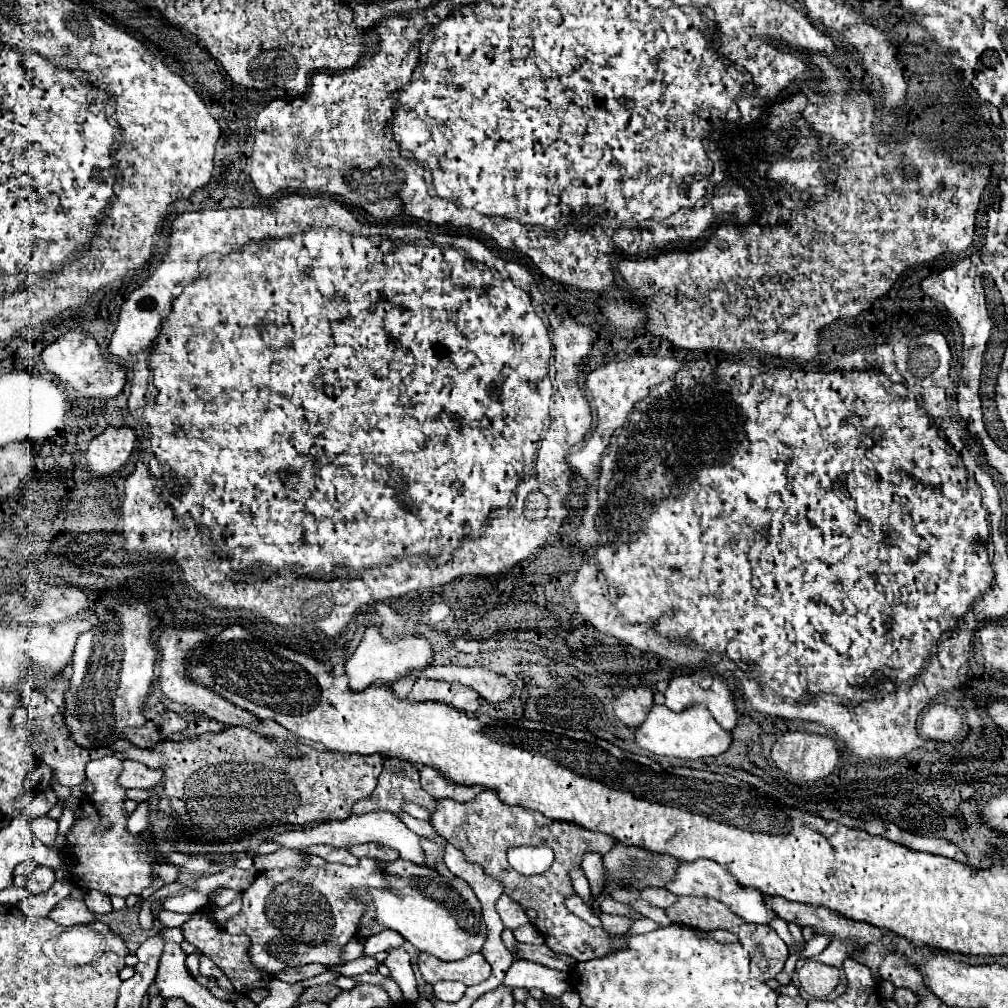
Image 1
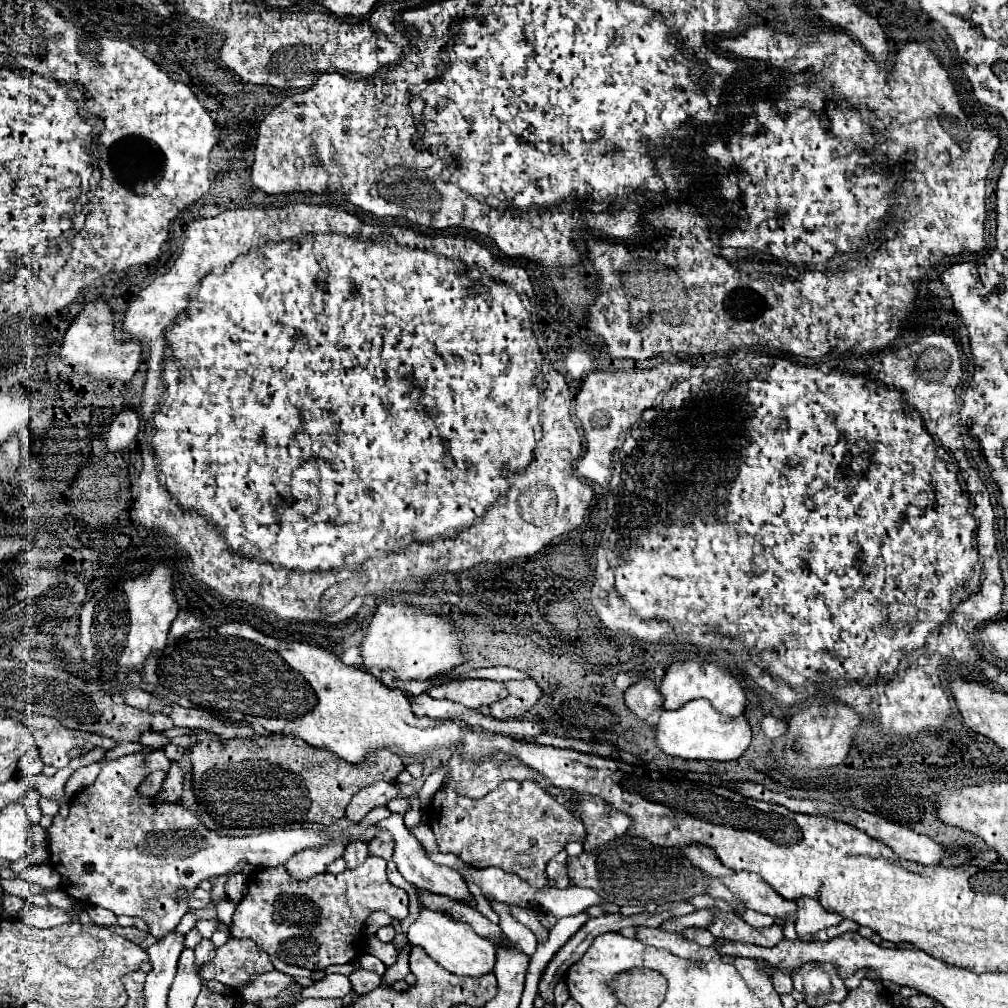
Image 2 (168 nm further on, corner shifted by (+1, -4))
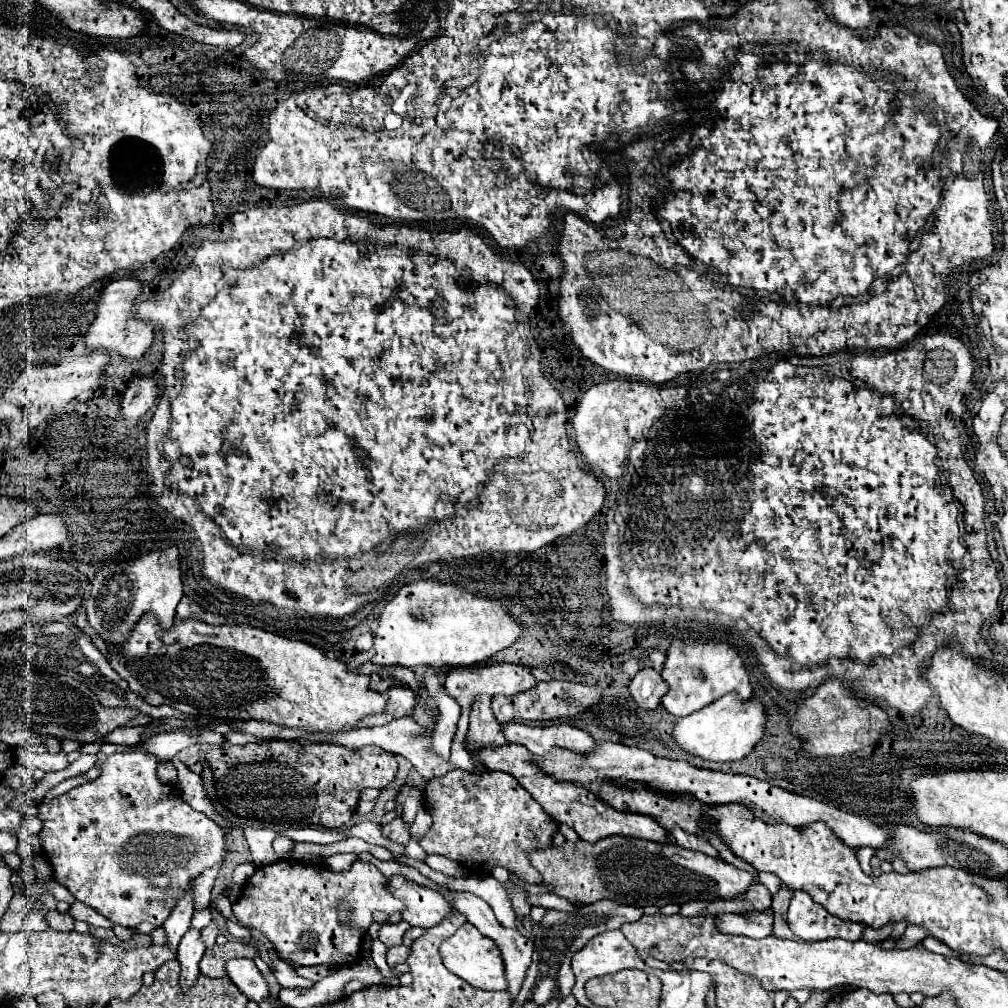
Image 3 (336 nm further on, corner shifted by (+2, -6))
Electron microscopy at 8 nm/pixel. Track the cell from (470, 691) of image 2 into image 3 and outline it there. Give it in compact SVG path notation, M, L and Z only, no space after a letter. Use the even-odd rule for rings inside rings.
M495 663L495 665L481 665L479 671L467 671L467 669L451 669L444 686L447 695L451 695L459 705L461 711L471 711L471 705L477 701L477 697L481 695L489 695L489 697L497 697L497 695L517 695L523 693L527 689L531 689L533 685L537 685L537 681L533 679L531 671L527 667L521 665L511 665L511 663Z

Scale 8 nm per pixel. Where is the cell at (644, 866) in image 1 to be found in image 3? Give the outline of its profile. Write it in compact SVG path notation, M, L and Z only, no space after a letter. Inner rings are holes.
M605 837L595 845L585 841L565 843L563 847L549 847L533 851L533 867L543 875L543 883L555 883L553 893L567 897L571 903L591 905L599 899L613 899L621 905L683 905L687 901L717 901L743 897L755 883L755 875L713 859L701 851L683 849L675 843L655 843L635 837Z

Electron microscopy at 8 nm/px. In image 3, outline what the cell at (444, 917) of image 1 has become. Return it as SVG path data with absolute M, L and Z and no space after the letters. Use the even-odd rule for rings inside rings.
M465 923L459 927L459 931L445 939L439 947L439 955L445 963L445 967L455 973L457 977L461 977L463 981L467 981L473 987L479 989L493 989L493 991L503 991L507 981L505 981L505 973L503 973L503 961L501 961L501 953L497 949L497 945L487 939L485 935L481 935L471 923Z

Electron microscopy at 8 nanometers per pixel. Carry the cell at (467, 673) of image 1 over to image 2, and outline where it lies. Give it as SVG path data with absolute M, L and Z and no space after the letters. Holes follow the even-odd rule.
M534 679L524 681L508 681L506 683L510 695L490 706L490 715L494 719L516 719L530 711L536 701L542 697L542 689Z

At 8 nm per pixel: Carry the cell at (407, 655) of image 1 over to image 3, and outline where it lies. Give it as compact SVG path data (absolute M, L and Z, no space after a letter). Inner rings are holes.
M427 579L427 581L411 581L407 583L405 587L401 587L401 591L385 605L385 609L381 611L379 615L379 627L375 631L375 657L371 659L373 663L377 665L401 665L401 667L417 667L417 665L431 665L431 667L471 667L475 663L483 663L487 661L489 657L493 657L497 651L505 649L507 645L511 645L521 633L521 625L507 613L505 607L501 607L499 603L495 601L489 601L487 597L479 597L479 595L473 595L473 593L467 593L467 591L459 591L455 587L449 587L449 585L439 585L437 579Z

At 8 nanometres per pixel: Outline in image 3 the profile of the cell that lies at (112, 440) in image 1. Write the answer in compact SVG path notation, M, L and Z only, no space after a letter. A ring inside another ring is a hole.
M151 379L133 381L121 401L121 417L129 423L137 423L143 413L155 403L157 399L157 385Z

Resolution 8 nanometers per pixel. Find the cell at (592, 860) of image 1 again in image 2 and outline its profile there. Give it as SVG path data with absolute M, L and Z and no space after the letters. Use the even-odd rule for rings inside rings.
M544 787L546 793L562 803L570 803L580 815L586 827L584 851L594 851L596 847L608 843L612 837L620 837L630 831L632 819L620 811L614 811L604 799L592 795L570 795L570 791L558 791L554 787Z

